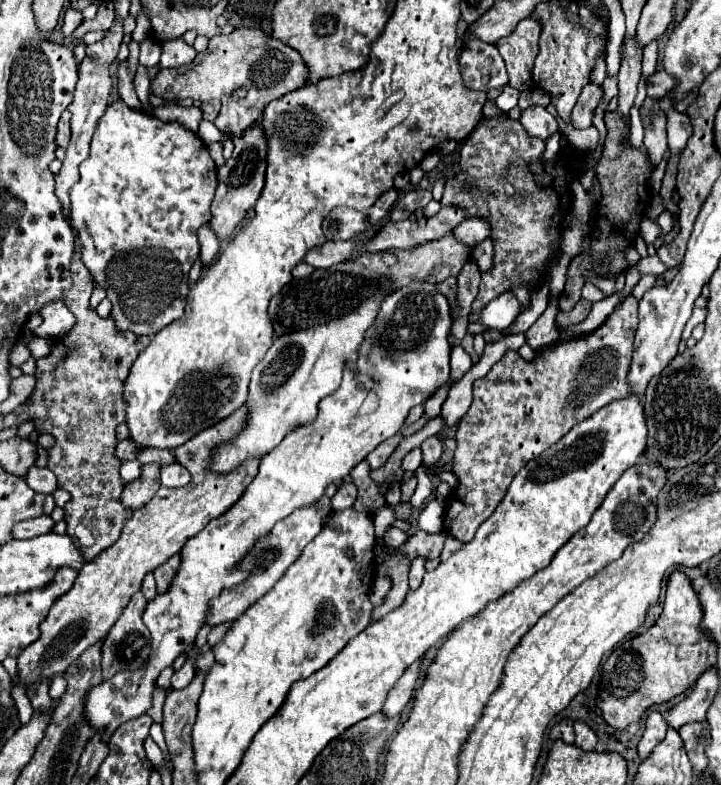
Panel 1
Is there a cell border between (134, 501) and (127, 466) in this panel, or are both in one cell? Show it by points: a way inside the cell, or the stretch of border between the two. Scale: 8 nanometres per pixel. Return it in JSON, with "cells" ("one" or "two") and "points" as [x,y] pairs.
{"cells":"two","points":[[125,484],[131,483],[132,481],[134,481],[134,479],[137,479],[141,475],[141,465]]}

